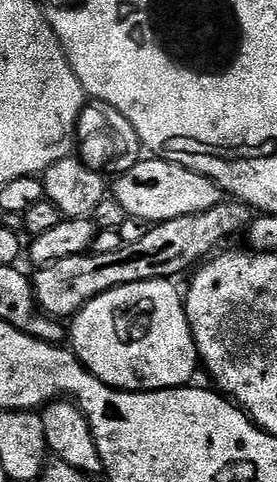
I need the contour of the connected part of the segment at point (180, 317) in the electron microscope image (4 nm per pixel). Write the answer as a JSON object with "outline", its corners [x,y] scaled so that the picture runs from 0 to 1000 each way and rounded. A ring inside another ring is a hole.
{"outline":[[[621,581],[484,585],[329,622],[274,649],[256,666],[260,680],[253,672],[253,722],[274,732],[274,745],[372,797],[440,813],[581,813],[690,799],[704,790],[693,786],[708,780],[708,763],[726,761],[722,737],[664,641],[664,614],[628,591]]]}

